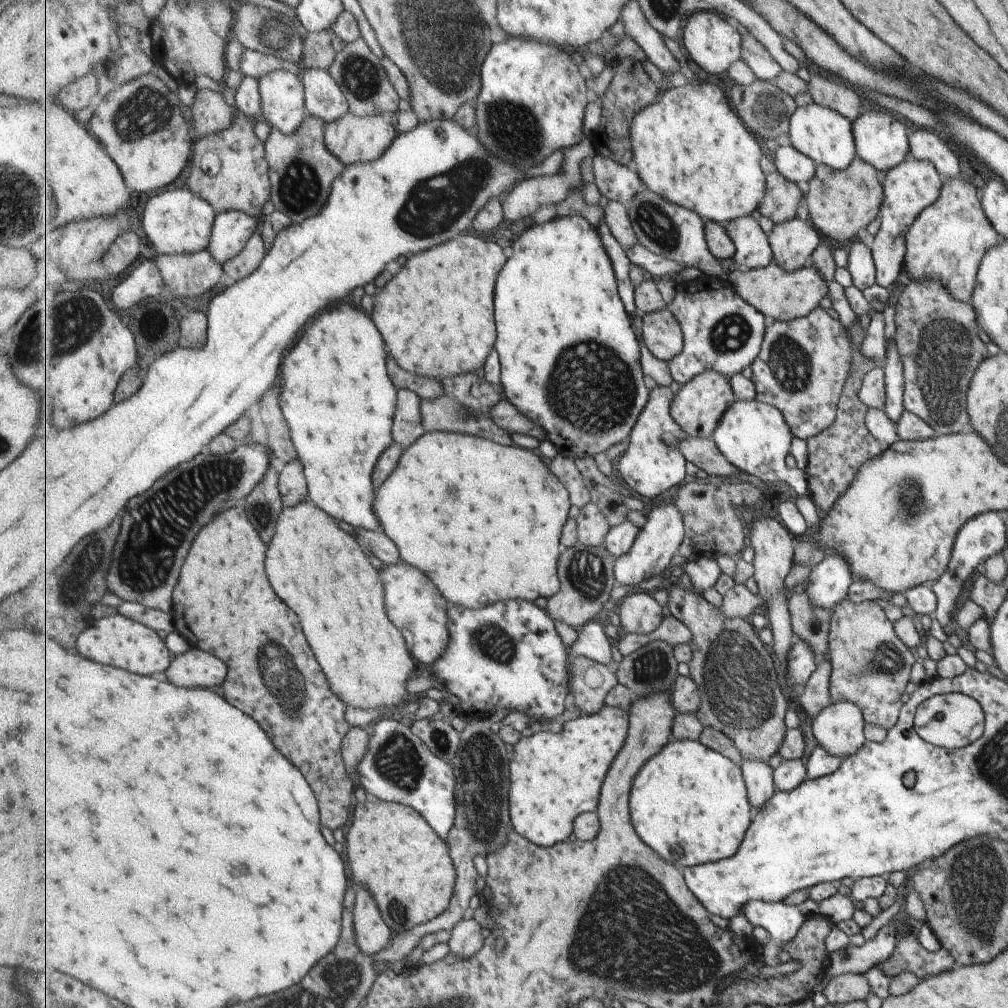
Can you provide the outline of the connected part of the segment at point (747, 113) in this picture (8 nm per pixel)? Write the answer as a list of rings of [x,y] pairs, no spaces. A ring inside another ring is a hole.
[[[757,79],[751,86],[735,84],[731,90],[731,100],[735,104],[735,110],[745,120],[745,124],[757,135],[763,136],[765,140],[777,138],[780,134],[788,134],[790,131],[790,118],[799,108],[795,100],[788,95],[774,81]]]

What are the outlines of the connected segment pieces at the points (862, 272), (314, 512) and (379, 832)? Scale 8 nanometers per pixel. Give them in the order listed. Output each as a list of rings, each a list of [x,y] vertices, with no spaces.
[[[853,242],[847,252],[847,272],[850,272],[852,286],[857,290],[875,283],[875,269],[870,254],[870,248],[860,242]]]
[[[309,500],[297,506],[283,507],[277,532],[267,550],[267,574],[283,600],[299,612],[307,640],[311,640],[311,648],[315,648],[319,664],[323,664],[322,670],[330,680],[331,690],[348,708],[389,708],[389,714],[393,714],[407,702],[409,696],[413,696],[407,691],[407,680],[414,676],[415,660],[403,633],[389,620],[383,580],[379,569],[367,557],[355,536],[345,532],[332,516],[319,510]]]
[[[391,801],[357,802],[346,847],[353,881],[369,888],[395,934],[438,919],[450,908],[457,885],[450,843],[415,808]]]

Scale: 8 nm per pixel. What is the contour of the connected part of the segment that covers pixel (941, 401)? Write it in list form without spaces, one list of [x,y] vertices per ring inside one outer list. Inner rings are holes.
[[[908,280],[897,298],[893,320],[893,340],[903,368],[903,408],[922,418],[935,435],[968,430],[968,384],[975,368],[989,356],[978,336],[972,306],[949,298],[937,280]]]

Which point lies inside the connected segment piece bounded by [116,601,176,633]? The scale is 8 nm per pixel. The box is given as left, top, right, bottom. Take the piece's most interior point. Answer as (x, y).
(154, 618)

